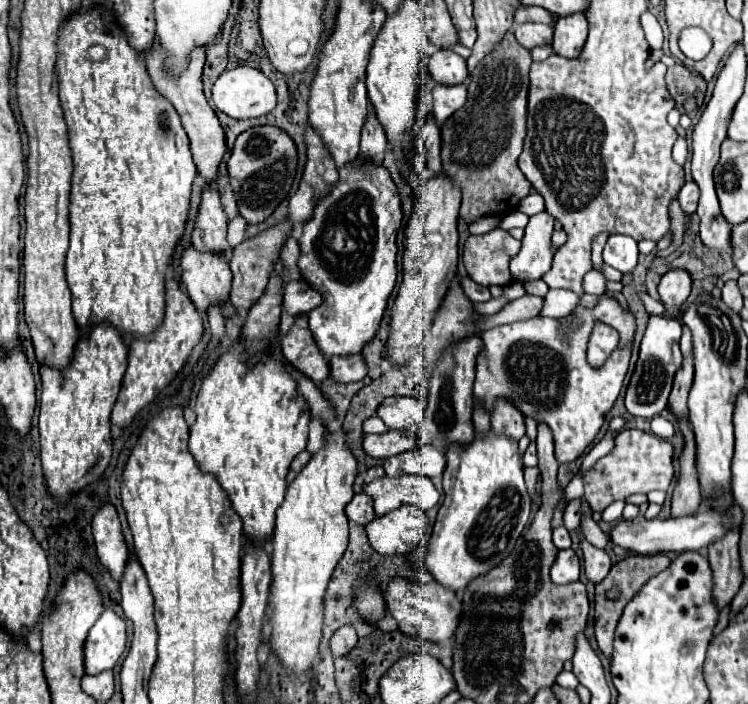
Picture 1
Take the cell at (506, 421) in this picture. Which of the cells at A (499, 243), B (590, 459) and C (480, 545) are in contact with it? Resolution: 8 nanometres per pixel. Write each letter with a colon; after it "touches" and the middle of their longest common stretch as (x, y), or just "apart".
A: apart
B: apart
C: touches (503, 436)

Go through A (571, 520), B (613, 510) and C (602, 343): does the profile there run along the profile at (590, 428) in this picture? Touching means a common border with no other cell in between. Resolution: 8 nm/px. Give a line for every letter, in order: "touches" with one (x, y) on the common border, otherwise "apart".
A: apart
B: apart
C: touches (613, 350)

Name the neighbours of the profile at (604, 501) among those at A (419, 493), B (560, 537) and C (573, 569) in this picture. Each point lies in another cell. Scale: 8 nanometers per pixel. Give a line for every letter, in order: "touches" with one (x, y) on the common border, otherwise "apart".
A: apart
B: apart
C: apart

